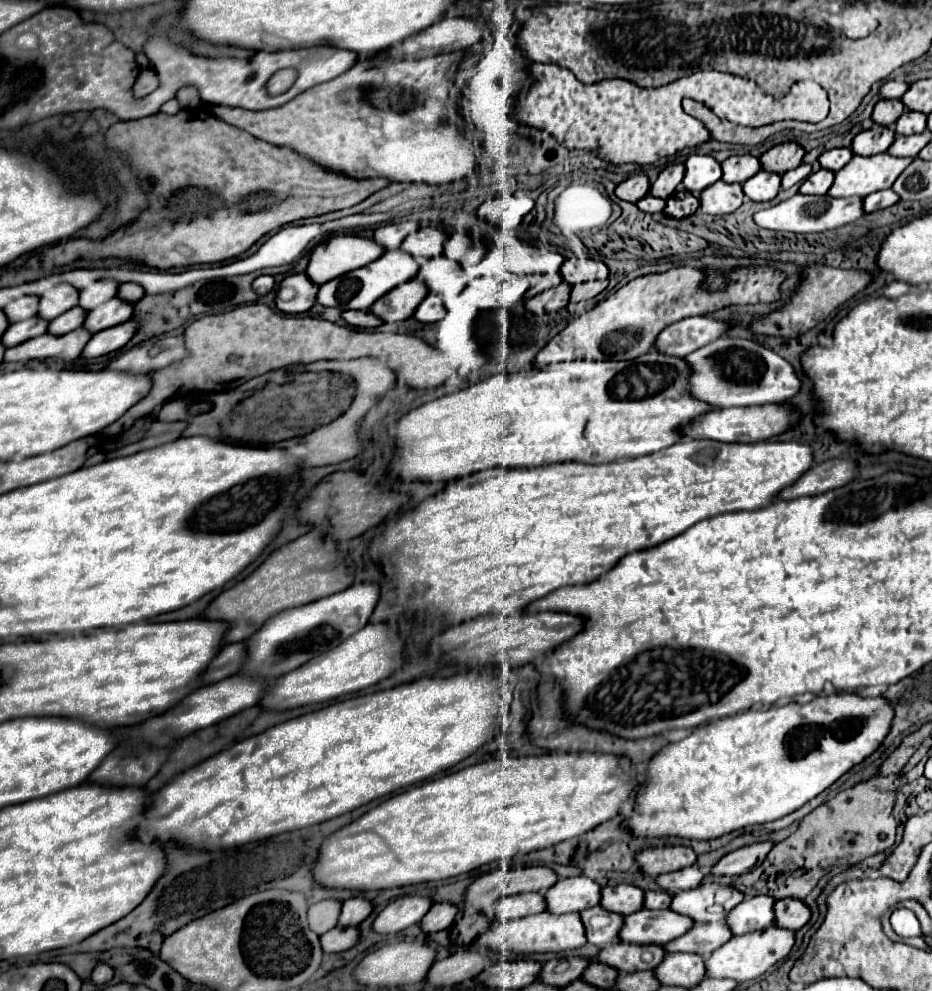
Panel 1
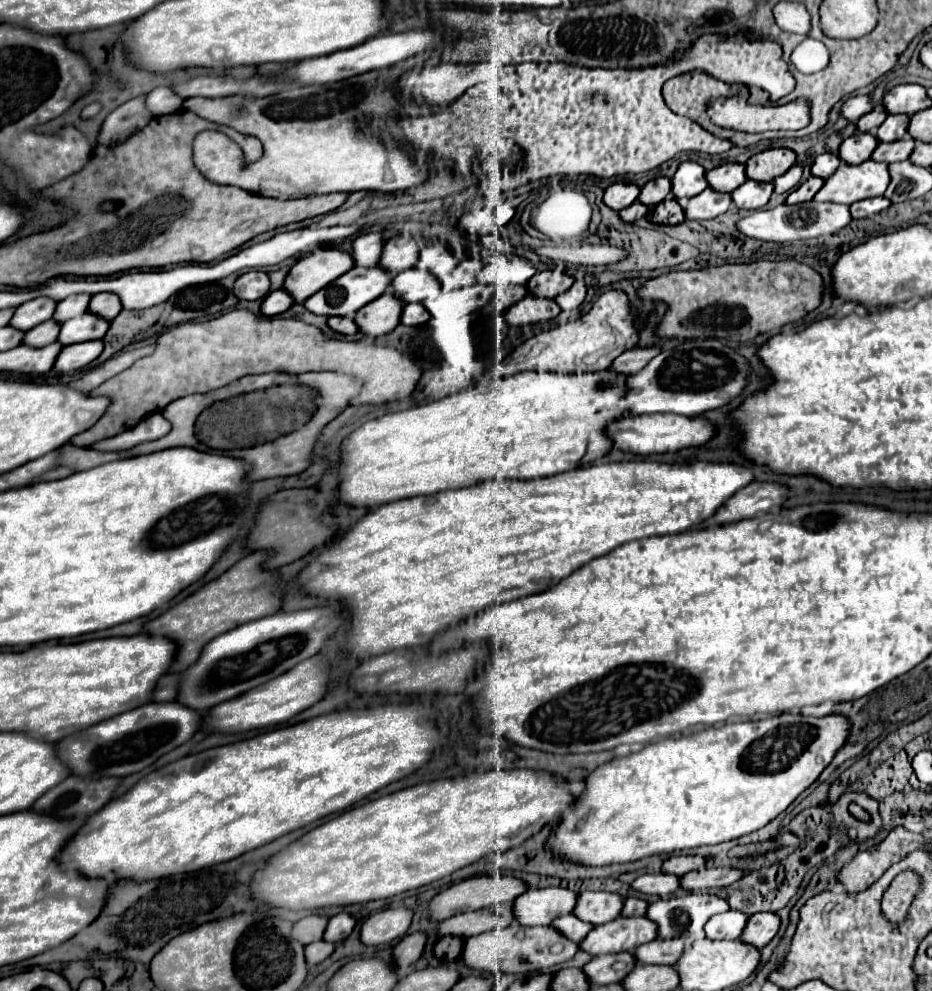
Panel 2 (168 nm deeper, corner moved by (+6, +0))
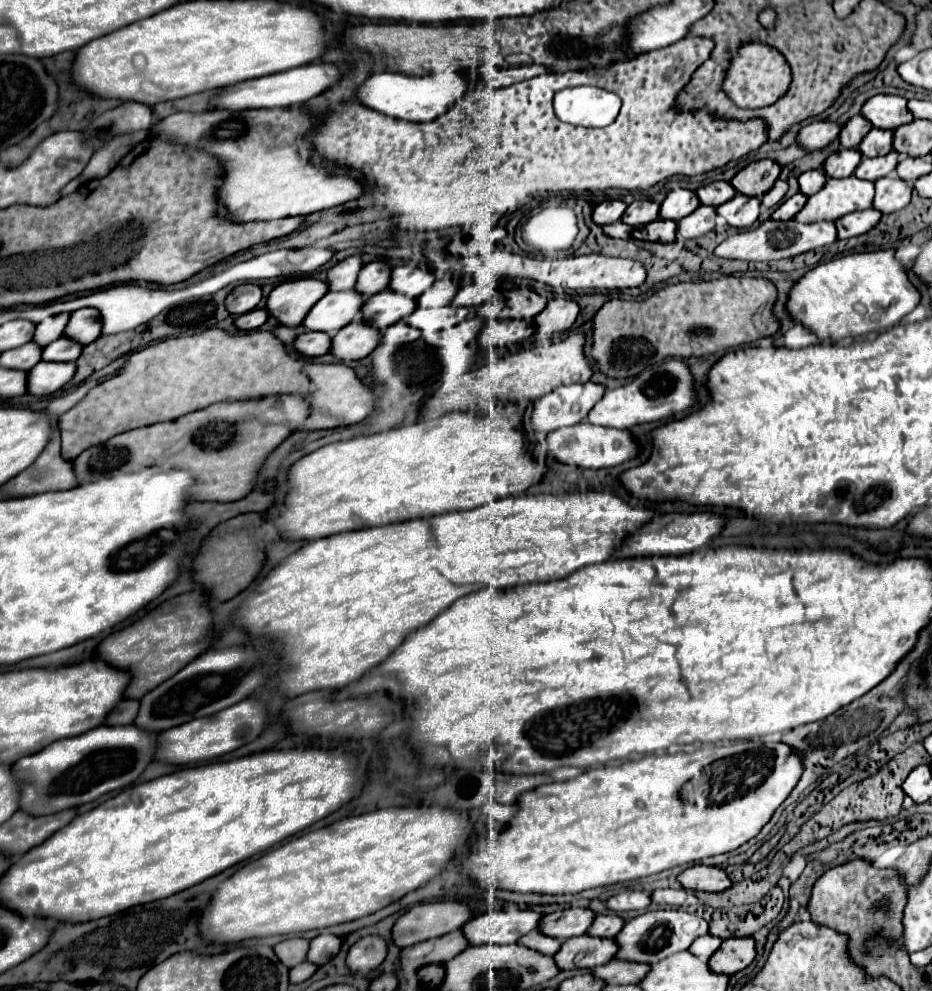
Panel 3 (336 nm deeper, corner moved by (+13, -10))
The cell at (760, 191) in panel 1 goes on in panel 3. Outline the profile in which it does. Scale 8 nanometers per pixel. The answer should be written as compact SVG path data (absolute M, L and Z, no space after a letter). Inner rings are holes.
M736 193L728 203L720 205L716 211L728 221L728 225L744 229L744 227L750 227L758 219L760 199Z

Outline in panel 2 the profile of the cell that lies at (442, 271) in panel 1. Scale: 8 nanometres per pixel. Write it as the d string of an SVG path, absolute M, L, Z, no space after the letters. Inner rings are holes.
M417 267L397 273L391 281L391 293L395 293L403 303L421 303L429 293L437 293L439 289L439 279Z

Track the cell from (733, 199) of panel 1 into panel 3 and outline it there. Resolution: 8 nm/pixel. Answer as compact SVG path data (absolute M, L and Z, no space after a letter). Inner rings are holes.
M700 205L696 211L692 211L692 215L686 215L684 219L680 219L678 233L684 239L700 237L714 229L714 219L716 219L716 207Z

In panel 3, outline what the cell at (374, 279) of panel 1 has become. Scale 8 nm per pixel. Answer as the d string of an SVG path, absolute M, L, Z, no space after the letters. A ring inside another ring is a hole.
M328 291L306 315L302 325L306 331L324 331L336 335L344 325L352 323L366 303L366 295L358 291Z

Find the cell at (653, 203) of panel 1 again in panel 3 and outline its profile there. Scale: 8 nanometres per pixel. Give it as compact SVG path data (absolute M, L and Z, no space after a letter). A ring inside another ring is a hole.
M622 221L604 225L602 229L604 229L606 235L610 235L610 237L618 237L618 239L628 239L628 237L630 237L630 231L632 231L632 227L628 227L628 225L622 223Z

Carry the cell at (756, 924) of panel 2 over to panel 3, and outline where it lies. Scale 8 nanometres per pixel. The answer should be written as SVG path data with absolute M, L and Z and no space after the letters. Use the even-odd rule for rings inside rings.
M730 937L724 939L720 945L720 951L712 955L708 961L712 971L726 971L728 975L734 975L742 969L746 969L756 957L756 941L752 937Z

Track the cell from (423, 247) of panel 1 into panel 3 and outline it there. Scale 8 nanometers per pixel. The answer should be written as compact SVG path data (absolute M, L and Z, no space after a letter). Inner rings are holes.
M372 261L372 263L368 263L368 265L362 267L360 279L358 279L358 283L356 283L354 289L360 291L362 295L368 295L368 297L376 295L376 293L388 289L388 285L390 285L390 273L392 273L392 269L390 269L388 263L384 263L384 261Z

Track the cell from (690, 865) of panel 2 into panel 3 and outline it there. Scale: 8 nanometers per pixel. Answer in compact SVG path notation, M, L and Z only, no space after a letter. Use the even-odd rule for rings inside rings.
M692 865L678 875L678 881L694 891L724 891L732 885L724 869L712 865Z

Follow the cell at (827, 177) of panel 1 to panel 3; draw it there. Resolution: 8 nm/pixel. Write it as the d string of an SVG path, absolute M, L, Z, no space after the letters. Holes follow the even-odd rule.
M796 193L794 197L786 199L774 213L772 213L772 219L778 219L778 221L786 221L786 219L794 219L794 215L804 207L804 203L808 201L806 195L802 193Z

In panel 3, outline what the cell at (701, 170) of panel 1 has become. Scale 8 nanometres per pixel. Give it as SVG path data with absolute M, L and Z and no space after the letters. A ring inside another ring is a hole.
M674 189L666 195L666 199L662 201L660 207L660 217L662 219L672 219L672 221L680 221L682 217L690 215L696 207L700 205L698 195L694 191L688 189Z

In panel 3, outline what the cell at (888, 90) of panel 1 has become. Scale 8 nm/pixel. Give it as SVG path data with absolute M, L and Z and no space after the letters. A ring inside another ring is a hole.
M818 121L802 127L798 141L808 149L820 149L826 147L830 141L834 141L842 131L842 125L836 121Z

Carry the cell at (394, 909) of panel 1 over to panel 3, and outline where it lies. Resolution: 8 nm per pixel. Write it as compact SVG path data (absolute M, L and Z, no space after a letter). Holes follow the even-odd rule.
M366 935L350 947L346 963L352 971L366 973L366 971L376 969L386 959L386 953L388 953L388 945L382 937Z

